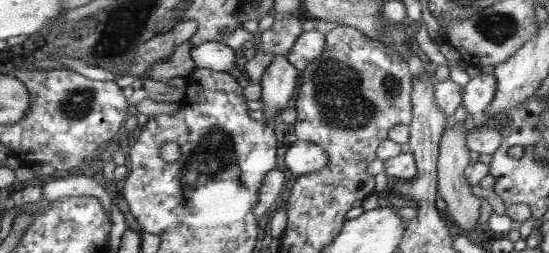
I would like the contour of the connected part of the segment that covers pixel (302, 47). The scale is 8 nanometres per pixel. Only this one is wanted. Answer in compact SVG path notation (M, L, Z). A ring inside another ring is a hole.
M315 29L305 31L295 40L286 58L302 72L309 63L321 56L325 42L325 35L322 32Z

